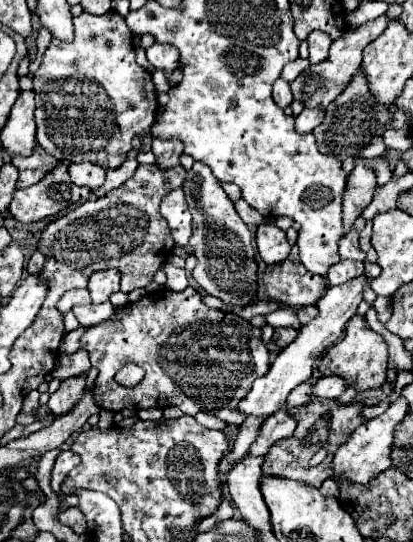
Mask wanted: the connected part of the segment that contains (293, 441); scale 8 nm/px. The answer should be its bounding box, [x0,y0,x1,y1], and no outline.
[262,397,390,487]

